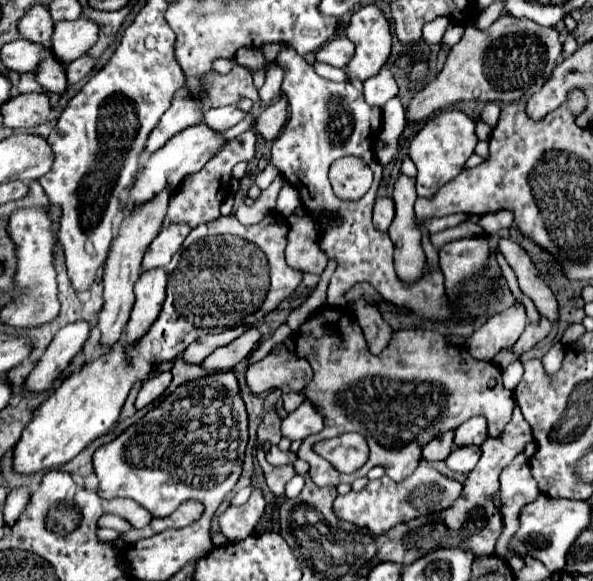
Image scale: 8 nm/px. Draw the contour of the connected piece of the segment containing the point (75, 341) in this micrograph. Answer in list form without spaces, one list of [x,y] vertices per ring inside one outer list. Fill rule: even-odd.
[[[76,321],[62,327],[52,343],[48,345],[42,359],[36,363],[34,371],[28,375],[24,387],[28,391],[42,391],[52,385],[62,373],[62,369],[72,361],[72,357],[82,351],[86,339],[90,337],[90,323]]]

